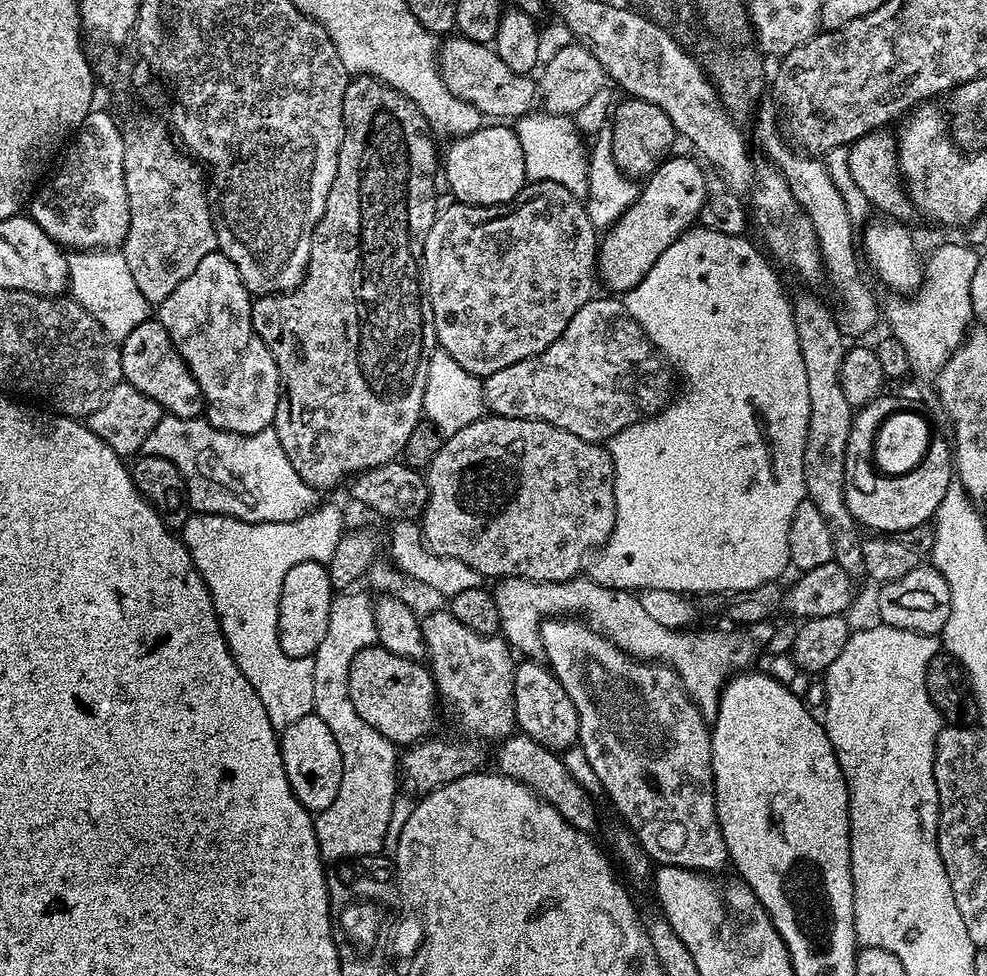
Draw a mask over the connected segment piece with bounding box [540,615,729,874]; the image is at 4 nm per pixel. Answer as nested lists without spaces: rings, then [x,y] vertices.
[[[567,615],[545,618],[540,624],[540,637],[544,647],[543,659],[546,661],[547,667],[551,668],[552,673],[558,678],[558,682],[562,682],[562,690],[566,690],[566,694],[570,694],[570,702],[574,702],[574,710],[578,710],[578,730],[580,731],[578,748],[584,751],[584,756],[588,759],[593,774],[600,779],[605,794],[612,799],[613,806],[625,816],[621,817],[636,833],[636,840],[644,847],[646,854],[652,857],[657,865],[669,864],[679,868],[692,868],[695,872],[716,874],[723,864],[729,863],[729,859],[716,813],[716,791],[712,773],[712,734],[709,721],[705,720],[700,708],[689,698],[688,691],[684,689],[684,683],[680,681],[679,674],[666,664],[637,660],[635,656],[622,651],[614,641],[603,636],[601,632],[597,632],[591,624],[580,618],[569,618]]]

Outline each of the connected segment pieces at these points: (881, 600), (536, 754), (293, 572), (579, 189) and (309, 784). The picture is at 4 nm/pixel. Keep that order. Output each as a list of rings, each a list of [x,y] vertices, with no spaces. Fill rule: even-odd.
[[[917,563],[910,574],[902,574],[894,582],[883,585],[876,596],[879,619],[898,630],[910,630],[927,636],[940,636],[950,618],[950,586],[931,563]]]
[[[513,734],[495,745],[496,764],[499,775],[509,776],[527,785],[532,792],[542,797],[566,822],[570,822],[580,831],[591,833],[596,824],[596,808],[588,797],[588,792],[572,777],[572,772],[560,761],[561,757],[551,748],[534,742],[534,738],[523,734]]]
[[[298,562],[286,573],[278,606],[278,638],[282,650],[290,658],[311,658],[316,655],[322,638],[326,638],[326,625],[330,622],[330,606],[334,589],[327,567],[318,562]]]
[[[528,113],[519,117],[514,129],[524,152],[526,172],[531,181],[558,182],[561,188],[570,190],[575,196],[583,197],[588,178],[588,150],[581,139],[581,133],[569,116]]]
[[[314,714],[298,718],[298,722],[283,729],[279,742],[284,769],[298,802],[313,814],[326,810],[338,798],[338,786],[342,786],[342,754],[334,734],[330,734],[330,726]]]

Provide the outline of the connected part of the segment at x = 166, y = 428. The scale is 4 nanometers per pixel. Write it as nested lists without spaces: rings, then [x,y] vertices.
[[[164,414],[161,415],[158,426],[150,430],[146,442],[142,442],[140,452],[146,456],[161,456],[178,466],[188,488],[188,503],[193,511],[200,514],[218,513],[220,516],[250,522],[294,521],[318,504],[317,489],[306,483],[298,470],[294,470],[294,466],[290,466],[290,458],[286,458],[286,450],[282,450],[282,442],[278,442],[275,427],[263,428],[252,436],[240,436],[236,432],[216,428],[204,418],[187,420]]]

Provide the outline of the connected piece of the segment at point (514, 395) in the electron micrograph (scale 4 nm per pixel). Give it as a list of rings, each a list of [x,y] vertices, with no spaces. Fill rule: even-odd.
[[[604,297],[587,300],[576,311],[566,330],[553,344],[538,355],[514,362],[506,370],[483,377],[484,402],[487,411],[506,418],[545,420],[559,428],[578,434],[578,438],[593,442],[607,442],[627,424],[637,424],[644,417],[660,411],[666,403],[669,365],[648,340],[647,334],[632,319],[623,299]]]

